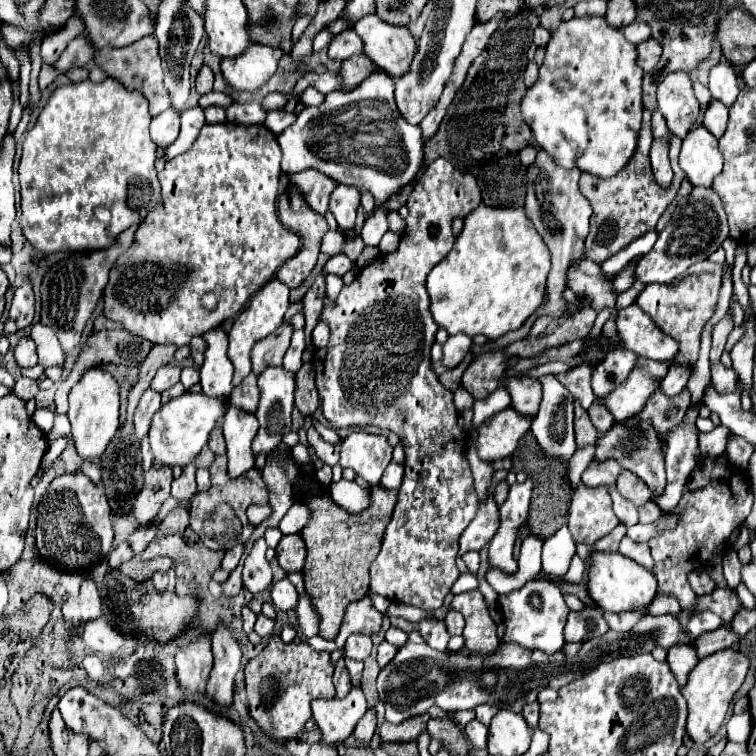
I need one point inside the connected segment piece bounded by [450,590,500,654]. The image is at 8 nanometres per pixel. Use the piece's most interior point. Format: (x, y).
(480, 633)

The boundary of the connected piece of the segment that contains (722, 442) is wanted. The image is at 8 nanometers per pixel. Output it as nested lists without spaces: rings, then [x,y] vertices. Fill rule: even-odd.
[[[716,426],[712,432],[700,432],[698,434],[698,446],[700,446],[700,454],[702,456],[718,456],[724,452],[726,446],[726,438],[728,438],[730,430],[724,426]]]

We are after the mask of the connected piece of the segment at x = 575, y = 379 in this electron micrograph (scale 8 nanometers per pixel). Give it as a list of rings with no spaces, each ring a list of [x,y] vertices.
[[[584,363],[566,373],[558,373],[556,377],[574,396],[574,400],[580,402],[580,406],[584,410],[590,408],[590,404],[596,400],[592,388],[590,388],[590,374],[592,374],[594,367],[588,363]]]

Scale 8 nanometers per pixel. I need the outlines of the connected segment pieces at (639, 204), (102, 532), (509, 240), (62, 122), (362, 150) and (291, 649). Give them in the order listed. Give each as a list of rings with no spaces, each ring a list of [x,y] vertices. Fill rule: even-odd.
[[[644,108],[642,112],[642,128],[638,136],[638,148],[636,156],[632,156],[632,162],[624,166],[624,172],[618,172],[610,180],[600,180],[600,176],[592,176],[584,172],[580,176],[580,192],[590,200],[590,206],[594,210],[592,220],[590,220],[590,234],[586,238],[586,258],[592,258],[594,262],[604,262],[622,248],[626,248],[632,240],[640,238],[642,234],[650,232],[660,214],[666,210],[666,206],[674,200],[676,190],[680,182],[684,180],[684,174],[674,176],[674,182],[670,188],[662,188],[654,182],[652,170],[650,170],[650,160],[648,160],[648,144],[652,144],[652,132],[650,132],[650,118],[652,110]]]
[[[82,472],[58,476],[36,508],[36,546],[40,556],[64,574],[90,574],[112,548],[112,510],[104,492]]]
[[[480,204],[480,208],[476,208],[468,218],[464,218],[464,228],[460,232],[460,236],[456,238],[452,250],[446,254],[446,258],[442,262],[438,262],[432,272],[428,274],[428,282],[426,282],[426,288],[428,288],[428,294],[430,294],[430,312],[436,320],[438,326],[446,328],[448,334],[466,334],[466,336],[478,336],[478,334],[484,334],[488,336],[490,340],[496,340],[508,332],[514,332],[514,330],[520,330],[524,326],[524,322],[534,314],[534,310],[544,302],[544,290],[546,290],[546,278],[548,278],[548,272],[550,272],[550,252],[548,248],[544,248],[538,232],[534,230],[532,222],[528,220],[528,216],[524,214],[522,208],[492,208],[492,206],[486,206],[486,204]]]
[[[108,78],[100,84],[94,84],[90,80],[84,82],[70,82],[70,84],[62,84],[54,90],[52,98],[48,100],[48,104],[44,106],[38,122],[34,124],[34,128],[28,132],[24,146],[22,146],[22,160],[18,166],[18,174],[20,174],[20,228],[22,234],[26,236],[26,240],[40,250],[42,254],[54,254],[54,252],[62,252],[62,250],[70,250],[70,252],[88,252],[88,250],[104,250],[108,246],[114,244],[114,240],[132,224],[140,224],[144,222],[144,216],[148,216],[148,212],[152,212],[152,208],[158,208],[162,204],[162,196],[160,196],[160,182],[158,182],[158,172],[156,172],[156,158],[158,158],[158,146],[150,140],[148,134],[150,128],[150,114],[148,114],[148,100],[140,94],[140,92],[130,92],[126,90],[116,78]]]
[[[374,70],[356,90],[344,94],[344,92],[330,92],[324,96],[324,102],[320,106],[310,106],[304,108],[298,114],[298,120],[286,128],[280,136],[278,136],[278,144],[282,148],[282,172],[286,174],[298,174],[304,172],[304,168],[316,168],[316,172],[324,172],[328,176],[332,176],[332,180],[336,180],[336,184],[350,184],[354,186],[360,194],[370,192],[376,198],[376,210],[372,218],[368,218],[362,226],[362,240],[368,246],[378,246],[378,242],[382,240],[384,232],[388,230],[386,224],[386,210],[382,208],[382,204],[396,194],[402,186],[410,184],[416,176],[416,172],[420,170],[422,164],[422,136],[420,136],[420,128],[408,124],[394,102],[394,80],[380,72]]]
[[[272,634],[264,650],[244,668],[248,710],[260,730],[274,740],[294,740],[310,718],[310,702],[316,698],[334,698],[332,684],[334,666],[328,652],[316,652],[308,644],[284,644],[278,634]]]

